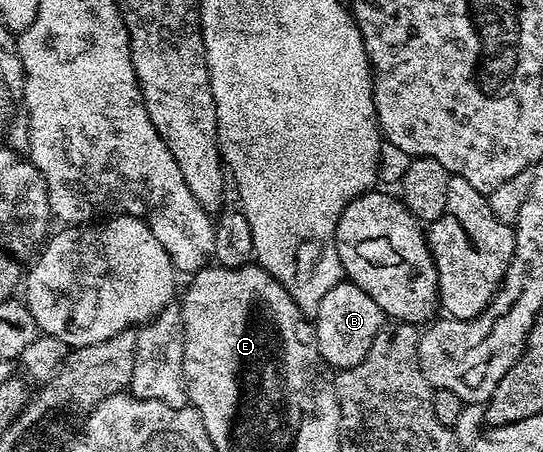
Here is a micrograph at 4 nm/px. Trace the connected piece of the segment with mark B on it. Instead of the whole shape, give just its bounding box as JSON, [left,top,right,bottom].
[315,280,385,370]

